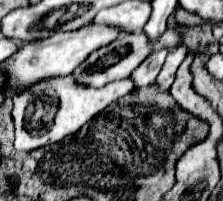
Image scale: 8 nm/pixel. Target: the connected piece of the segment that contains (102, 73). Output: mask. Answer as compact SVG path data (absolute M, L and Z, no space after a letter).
M167 28L157 40L151 40L149 36L145 36L145 32L131 32L131 34L125 34L121 36L121 40L115 40L113 44L109 44L107 48L99 48L97 52L93 52L89 56L89 60L85 60L85 64L81 64L77 68L77 72L73 72L73 76L83 82L83 84L89 84L89 86L105 86L113 80L121 80L125 76L131 76L133 70L147 58L151 56L153 52L157 50L171 50L175 46L181 44L181 34L175 30L175 28Z

